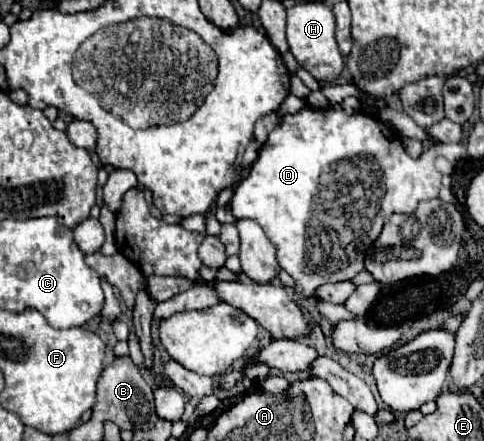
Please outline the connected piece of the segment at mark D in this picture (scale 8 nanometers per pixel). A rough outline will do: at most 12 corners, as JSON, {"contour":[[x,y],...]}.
{"contour":[[372,114],[284,116],[232,196],[294,294],[364,270],[438,198]]}

